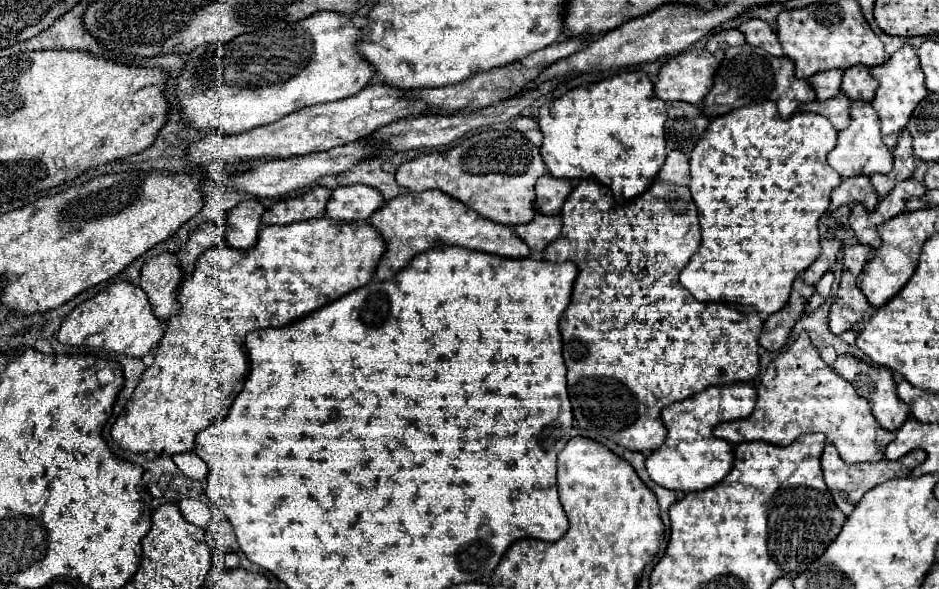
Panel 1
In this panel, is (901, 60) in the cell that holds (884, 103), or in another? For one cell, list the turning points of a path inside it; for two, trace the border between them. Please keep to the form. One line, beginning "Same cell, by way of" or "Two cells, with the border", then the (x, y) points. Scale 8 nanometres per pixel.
Same cell, by way of (901, 87)

